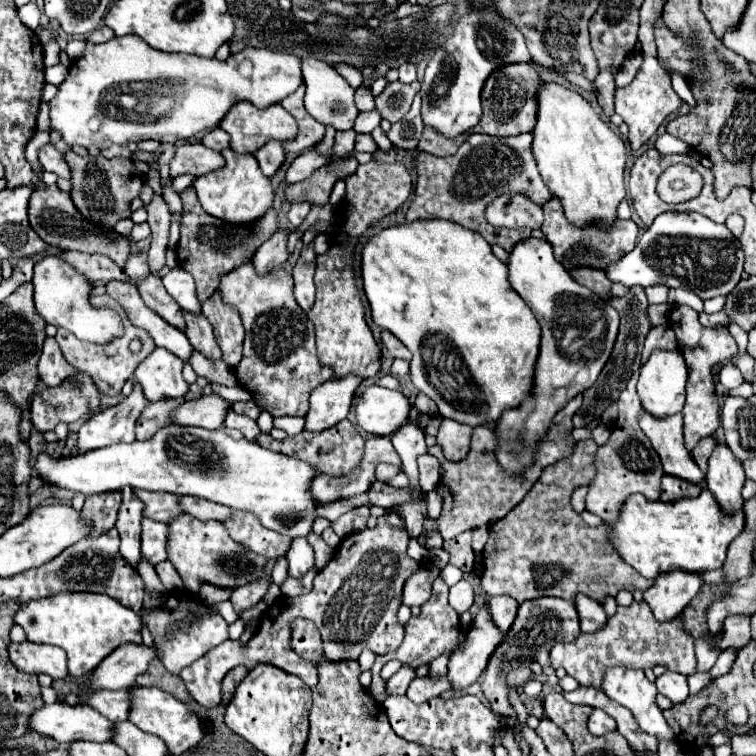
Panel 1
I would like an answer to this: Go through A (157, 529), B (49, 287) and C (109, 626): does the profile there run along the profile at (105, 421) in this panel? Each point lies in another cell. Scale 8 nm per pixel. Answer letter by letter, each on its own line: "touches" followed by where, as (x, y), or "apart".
A: apart
B: apart
C: apart

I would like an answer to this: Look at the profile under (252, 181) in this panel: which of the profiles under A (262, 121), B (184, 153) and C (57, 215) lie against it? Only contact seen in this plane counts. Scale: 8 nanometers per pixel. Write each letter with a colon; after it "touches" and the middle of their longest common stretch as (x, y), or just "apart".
A: touches (240, 152)
B: touches (214, 169)
C: apart

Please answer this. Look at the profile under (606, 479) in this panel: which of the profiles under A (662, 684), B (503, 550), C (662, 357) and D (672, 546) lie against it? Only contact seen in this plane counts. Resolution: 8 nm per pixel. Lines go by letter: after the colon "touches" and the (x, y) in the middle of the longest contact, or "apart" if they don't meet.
A: apart
B: touches (593, 466)
C: touches (636, 389)
D: touches (626, 498)

